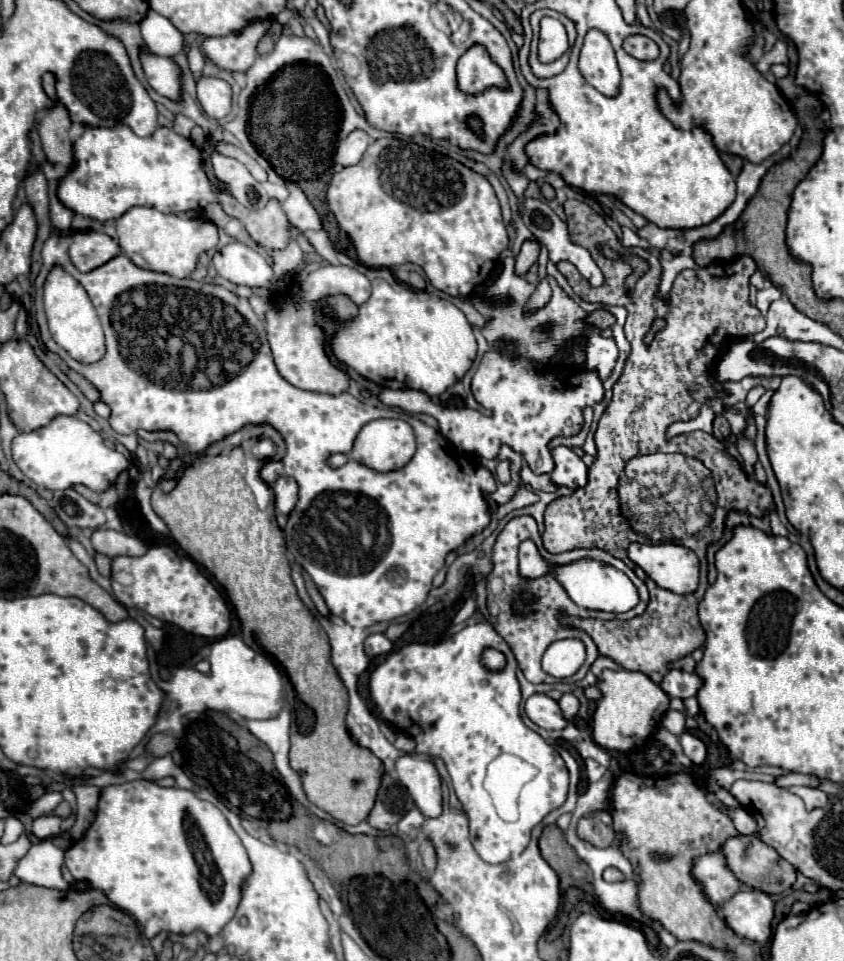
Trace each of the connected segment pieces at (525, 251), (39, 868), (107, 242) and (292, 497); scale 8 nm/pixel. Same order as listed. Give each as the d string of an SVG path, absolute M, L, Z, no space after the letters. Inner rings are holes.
M528 240L524 242L520 254L516 256L516 274L518 276L524 276L532 264L536 264L538 260L538 244L534 240Z
M40 840L32 844L24 858L18 860L14 876L18 876L22 882L30 882L36 886L68 890L70 884L62 878L62 864L64 852L50 840Z
M74 232L70 240L70 262L80 272L90 272L120 252L118 244L102 232Z
M278 478L278 482L272 486L272 492L274 492L276 510L288 516L298 500L298 484L292 478Z

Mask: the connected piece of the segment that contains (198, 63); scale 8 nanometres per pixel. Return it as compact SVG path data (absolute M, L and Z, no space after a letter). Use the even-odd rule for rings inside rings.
M192 44L190 46L190 50L188 50L188 64L190 64L193 77L198 80L200 74L202 74L202 68L204 68L204 54L198 48L198 44Z

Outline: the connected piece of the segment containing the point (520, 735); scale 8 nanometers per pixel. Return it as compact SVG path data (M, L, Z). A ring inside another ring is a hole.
M482 622L482 624L466 626L464 630L454 634L454 638L448 638L436 646L416 644L416 642L404 646L402 650L390 654L370 674L368 690L370 690L370 700L376 704L382 718L388 720L390 724L394 724L396 728L400 728L406 736L410 736L416 742L416 754L440 756L444 760L448 774L452 778L454 792L462 804L462 810L470 818L472 846L482 860L486 860L490 864L498 864L498 862L506 862L506 860L518 856L526 848L526 842L530 842L532 828L548 812L556 810L566 800L568 770L566 770L562 758L558 756L558 752L552 746L548 746L546 742L542 742L542 738L538 738L536 732L532 732L530 728L524 726L524 722L520 718L520 684L516 680L514 654L510 654L510 648L506 646L506 642L502 642L502 638L498 638L492 624ZM486 648L494 648L506 656L508 662L500 672L492 672L484 664L480 664L482 652ZM498 754L514 754L538 770L532 784L524 786L524 792L522 792L524 798L520 798L520 804L516 810L518 814L516 814L516 818L510 818L510 820L502 820L498 816L498 812L490 800L490 794L482 786L486 768Z

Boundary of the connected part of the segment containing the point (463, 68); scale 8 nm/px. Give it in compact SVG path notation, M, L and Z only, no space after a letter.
M474 44L460 56L456 74L458 88L468 94L480 94L488 88L508 88L504 70L490 58L486 46L482 44Z

